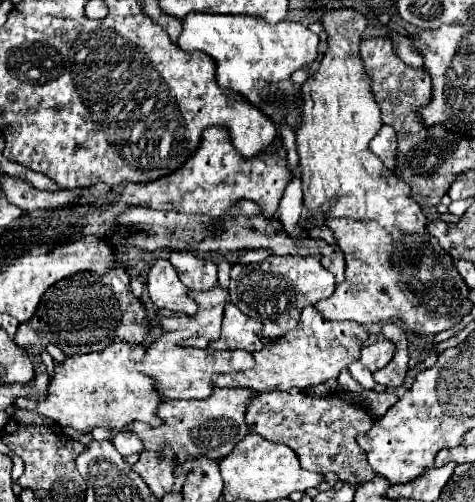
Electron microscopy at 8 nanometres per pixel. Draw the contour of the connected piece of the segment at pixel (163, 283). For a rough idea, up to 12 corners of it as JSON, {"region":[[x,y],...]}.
{"region":[[166,258],[152,264],[146,286],[158,308],[194,314],[196,302]]}

